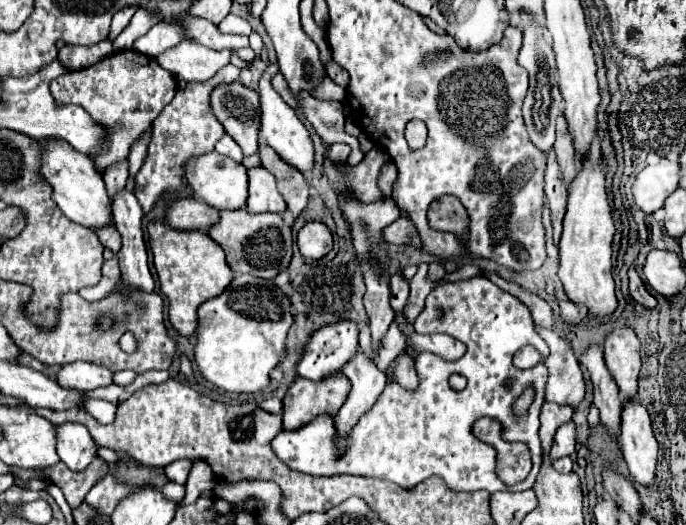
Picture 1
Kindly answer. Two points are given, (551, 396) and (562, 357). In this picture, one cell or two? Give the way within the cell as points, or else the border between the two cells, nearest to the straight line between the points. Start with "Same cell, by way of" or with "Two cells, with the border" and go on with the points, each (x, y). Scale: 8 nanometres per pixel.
Same cell, by way of (566, 378)

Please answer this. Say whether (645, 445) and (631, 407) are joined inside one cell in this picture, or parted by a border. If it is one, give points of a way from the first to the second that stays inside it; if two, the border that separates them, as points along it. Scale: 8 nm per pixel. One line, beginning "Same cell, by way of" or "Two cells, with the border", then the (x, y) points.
Same cell, by way of (637, 434)

